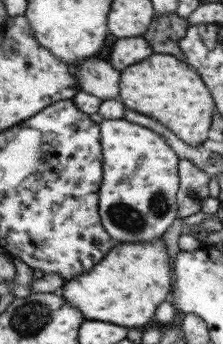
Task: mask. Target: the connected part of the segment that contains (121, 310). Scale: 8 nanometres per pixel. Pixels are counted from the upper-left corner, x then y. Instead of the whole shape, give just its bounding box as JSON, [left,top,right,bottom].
[57,238,172,328]

